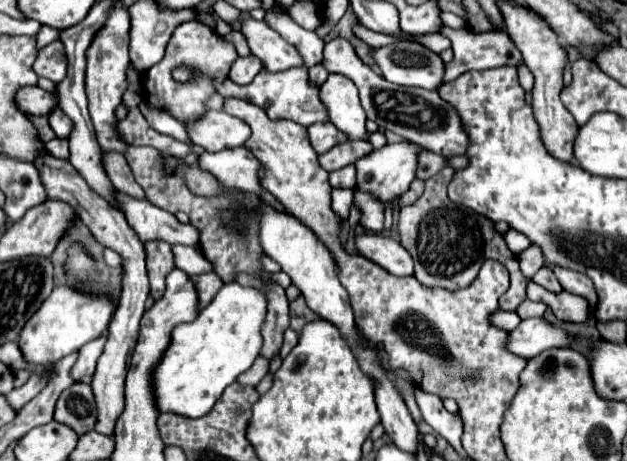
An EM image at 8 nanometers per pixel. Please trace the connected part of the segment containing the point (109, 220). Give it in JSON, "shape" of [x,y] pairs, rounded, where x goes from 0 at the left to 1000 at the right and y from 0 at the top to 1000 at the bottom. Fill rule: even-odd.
{"shape":[[[73,332],[73,349],[67,349],[67,358],[57,358],[57,362],[64,371],[77,427],[112,440],[124,458],[131,484],[144,497],[150,518],[156,527],[163,527],[166,536],[185,544],[195,557],[195,636],[188,644],[188,670],[185,670],[182,692],[172,714],[172,744],[166,753],[163,774],[156,779],[156,796],[153,796],[153,809],[147,813],[147,831],[144,831],[150,870],[153,870],[153,887],[156,887],[156,905],[153,905],[156,913],[150,922],[150,935],[156,935],[169,948],[182,948],[182,922],[198,892],[198,822],[201,822],[201,805],[207,792],[211,757],[217,748],[223,692],[230,683],[230,653],[236,644],[236,623],[239,623],[236,601],[233,601],[233,579],[230,579],[226,523],[220,518],[214,497],[207,497],[207,488],[201,488],[201,475],[195,471],[195,462],[188,453],[182,453],[153,414],[147,414],[140,406],[140,397],[121,375],[121,367],[108,349],[93,349],[89,341],[80,341]]]}

